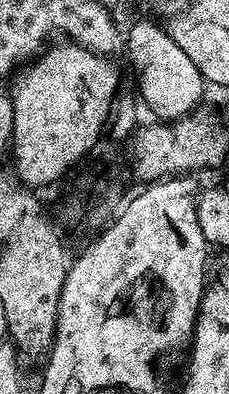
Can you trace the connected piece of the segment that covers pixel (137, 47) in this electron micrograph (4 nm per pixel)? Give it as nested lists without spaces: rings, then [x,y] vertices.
[[[139,21],[125,33],[125,54],[131,60],[135,73],[139,76],[139,93],[143,101],[156,113],[160,122],[176,121],[185,117],[200,104],[205,82],[201,71],[189,60],[189,55],[173,43],[166,28],[154,25],[151,21]]]

